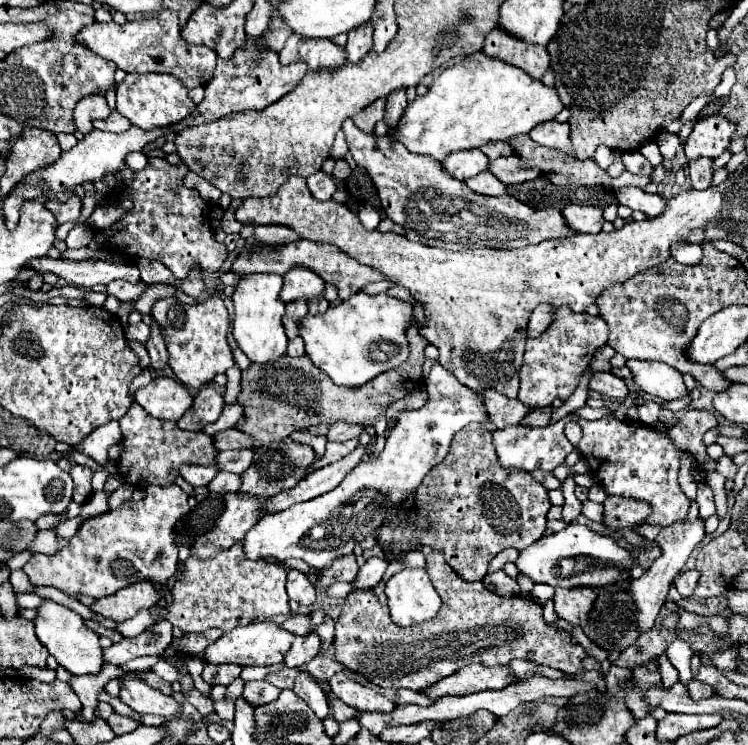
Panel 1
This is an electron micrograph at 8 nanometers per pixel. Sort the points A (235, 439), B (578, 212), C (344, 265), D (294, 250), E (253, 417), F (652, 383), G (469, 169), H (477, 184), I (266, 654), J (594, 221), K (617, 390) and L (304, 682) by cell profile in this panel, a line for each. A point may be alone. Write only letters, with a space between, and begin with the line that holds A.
A
B J
C D
E
F
G
H
I
K
L

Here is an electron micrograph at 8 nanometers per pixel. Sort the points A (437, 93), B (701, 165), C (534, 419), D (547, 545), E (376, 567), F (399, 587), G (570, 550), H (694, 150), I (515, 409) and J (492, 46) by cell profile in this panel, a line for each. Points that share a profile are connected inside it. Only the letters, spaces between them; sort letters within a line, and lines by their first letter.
A
B
C
D G
E
F
H
I
J

